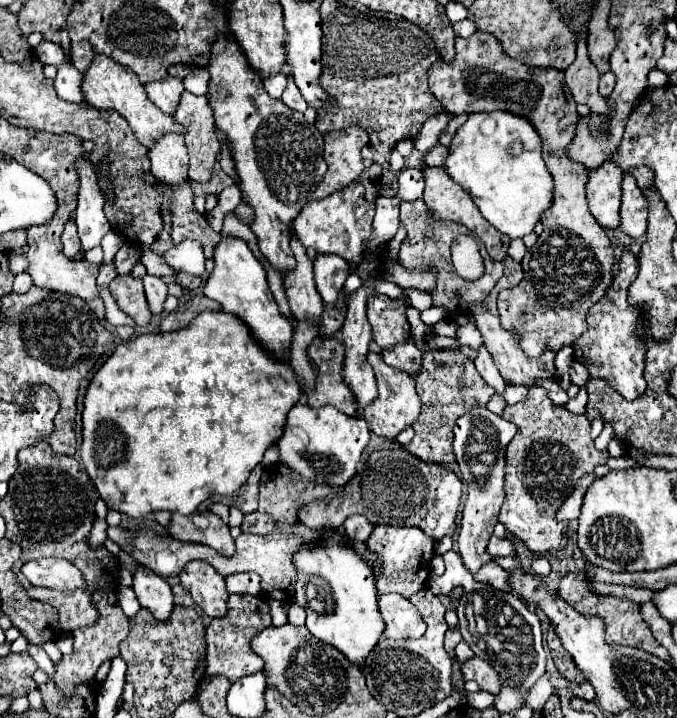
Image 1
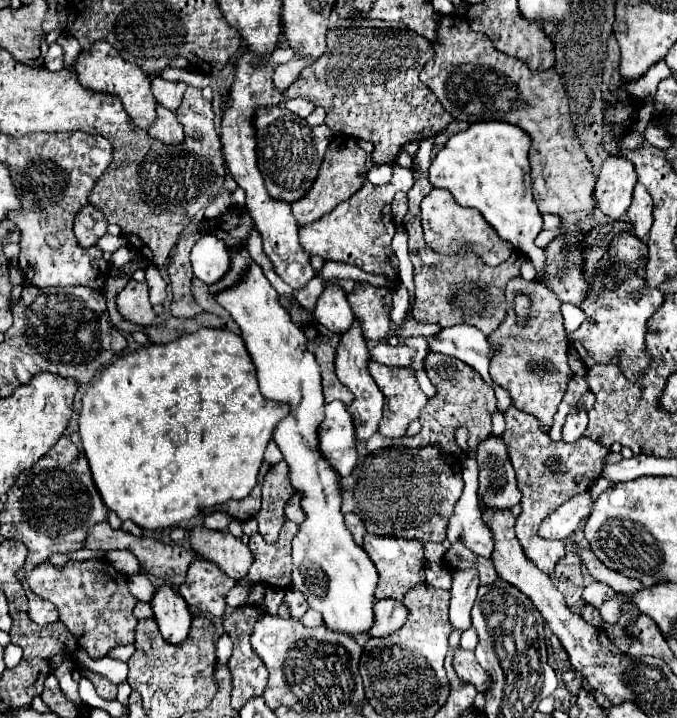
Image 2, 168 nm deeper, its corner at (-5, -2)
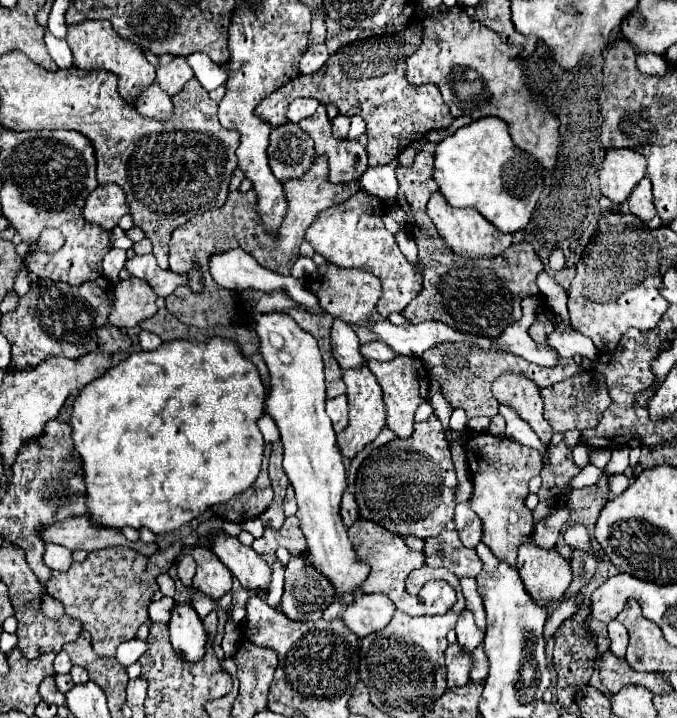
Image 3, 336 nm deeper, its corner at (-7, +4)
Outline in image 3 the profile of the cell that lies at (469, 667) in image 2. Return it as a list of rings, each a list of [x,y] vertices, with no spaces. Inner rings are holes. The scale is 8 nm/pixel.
[[[450,644],[444,652],[446,656],[446,670],[448,670],[448,688],[464,686],[470,680],[472,670],[472,652],[460,652],[460,644]]]

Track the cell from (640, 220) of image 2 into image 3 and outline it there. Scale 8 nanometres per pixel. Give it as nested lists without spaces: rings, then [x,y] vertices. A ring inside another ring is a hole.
[[[642,178],[628,198],[628,208],[634,216],[648,222],[656,216],[656,208],[652,202],[652,184],[648,178]]]

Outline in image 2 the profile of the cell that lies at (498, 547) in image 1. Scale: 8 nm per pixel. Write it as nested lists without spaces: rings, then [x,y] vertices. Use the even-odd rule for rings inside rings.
[[[474,458],[462,460],[462,476],[466,486],[448,520],[448,540],[460,540],[474,554],[490,558],[494,540],[478,514],[478,464]]]

